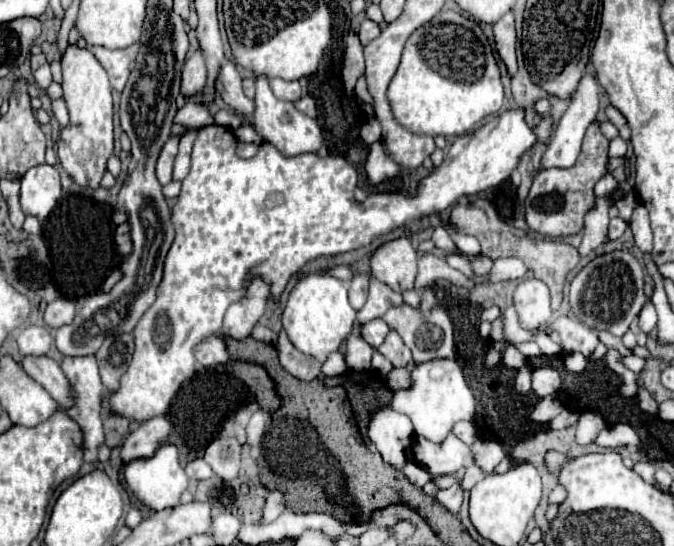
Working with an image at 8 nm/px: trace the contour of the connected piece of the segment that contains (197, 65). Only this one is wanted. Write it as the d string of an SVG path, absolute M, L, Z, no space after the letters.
M199 50L195 54L189 54L183 66L183 80L181 80L181 94L185 98L191 98L199 94L207 80L207 68L203 62L203 54Z

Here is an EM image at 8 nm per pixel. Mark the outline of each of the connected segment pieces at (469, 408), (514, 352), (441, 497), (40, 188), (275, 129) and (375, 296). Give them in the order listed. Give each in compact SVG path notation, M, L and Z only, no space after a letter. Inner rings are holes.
M431 360L415 366L411 372L413 386L401 392L395 392L391 406L397 412L403 412L411 418L417 436L423 436L435 444L443 442L451 428L461 420L473 420L475 416L475 398L467 386L463 372L455 360Z
M509 345L505 350L502 362L505 362L507 368L518 370L526 363L526 359L513 345Z
M451 486L449 490L439 490L437 492L437 502L447 508L451 514L457 514L461 504L463 504L463 488L461 486Z
M49 164L35 166L27 170L27 174L21 178L19 200L25 216L35 216L37 220L43 222L55 208L59 196L61 196L61 182L55 166Z
M257 76L255 80L257 94L255 94L255 114L253 114L253 128L257 134L273 144L285 158L307 154L307 152L317 152L323 146L323 136L321 128L313 118L307 118L303 112L299 112L291 102L275 98L273 90L269 88L269 80L265 76Z
M371 278L371 286L369 286L369 298L365 302L365 306L359 310L357 320L359 322L369 322L373 318L381 318L391 306L403 306L403 296L395 294L387 284Z

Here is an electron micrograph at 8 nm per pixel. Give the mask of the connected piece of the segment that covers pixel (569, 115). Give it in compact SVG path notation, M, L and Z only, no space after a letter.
M585 74L571 98L571 106L567 108L567 112L563 114L563 118L559 120L559 126L553 134L553 138L549 140L545 152L543 152L543 158L541 158L541 166L543 168L571 168L579 156L579 150L581 150L581 142L583 142L583 134L587 130L587 126L591 122L595 122L595 116L597 116L597 110L599 110L599 92L603 88L599 86L597 78L591 76L591 74Z

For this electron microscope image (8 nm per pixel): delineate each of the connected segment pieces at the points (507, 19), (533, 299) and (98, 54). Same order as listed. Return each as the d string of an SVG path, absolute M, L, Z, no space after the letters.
M507 12L495 26L493 26L493 36L495 36L495 48L501 56L501 60L507 66L509 76L515 76L517 72L517 58L515 58L515 22L513 22L513 12Z
M537 278L519 282L513 294L513 306L519 316L519 324L525 330L535 330L545 324L551 316L549 308L549 288Z
M133 44L123 50L109 50L103 46L91 46L91 52L101 62L101 66L107 70L111 86L117 92L123 90L123 86L129 78L129 64L131 64L131 60L135 60L137 50L139 50L139 44Z

